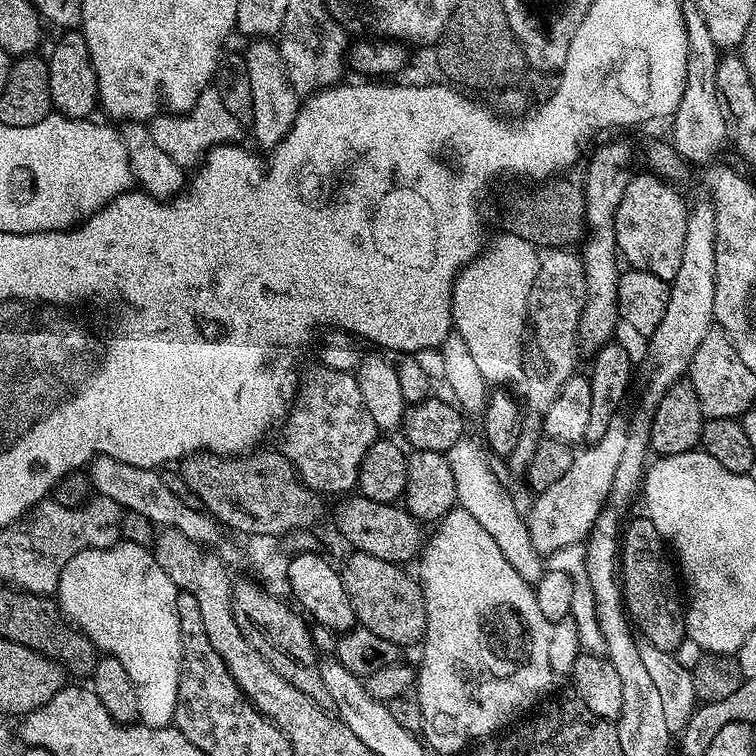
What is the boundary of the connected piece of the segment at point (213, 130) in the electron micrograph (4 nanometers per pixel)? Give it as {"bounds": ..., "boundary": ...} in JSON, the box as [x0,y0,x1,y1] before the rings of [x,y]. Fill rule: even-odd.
{"bounds":[147,86,242,166],"boundary":[[[214,86],[204,89],[202,94],[198,94],[198,102],[186,113],[179,116],[169,116],[167,114],[156,116],[147,121],[147,127],[153,138],[155,145],[168,154],[174,162],[183,166],[199,165],[202,154],[207,153],[209,148],[217,148],[219,144],[230,144],[239,141],[241,138],[242,125],[226,106],[222,106],[218,90]]]}

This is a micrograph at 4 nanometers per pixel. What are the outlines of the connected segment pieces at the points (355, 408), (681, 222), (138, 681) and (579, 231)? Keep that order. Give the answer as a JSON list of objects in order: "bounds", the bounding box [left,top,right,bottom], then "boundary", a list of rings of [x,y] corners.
[{"bounds":[278,366,378,494],"boundary":[[[323,366],[317,369],[309,374],[305,384],[303,381],[288,409],[282,424],[284,441],[278,448],[292,463],[302,483],[313,492],[348,494],[357,487],[362,458],[366,458],[366,450],[378,439],[378,429],[374,418],[370,418],[370,410],[366,410],[366,402],[362,402],[362,390],[358,390],[355,375],[333,372]]]},{"bounds":[616,170,690,282],"boundary":[[[647,170],[641,172],[641,176],[633,175],[629,179],[626,194],[622,194],[622,202],[618,202],[616,247],[625,265],[637,272],[649,272],[670,282],[678,274],[678,266],[682,266],[682,248],[686,246],[686,222],[690,208],[687,203],[684,205],[684,200],[676,189],[679,187]]]},{"bounds":[54,542,180,728],"boundary":[[[121,542],[111,548],[87,548],[74,554],[74,558],[66,562],[54,593],[59,611],[90,637],[101,653],[118,658],[118,662],[126,666],[126,674],[138,694],[138,710],[149,728],[169,727],[176,709],[180,681],[177,591],[148,548]]]},{"bounds":[504,178,585,250],"boundary":[[[549,178],[537,183],[533,192],[520,192],[509,202],[504,224],[511,235],[530,242],[538,250],[568,250],[585,239],[584,189],[577,181],[575,184],[572,180],[560,179],[564,178]]]}]

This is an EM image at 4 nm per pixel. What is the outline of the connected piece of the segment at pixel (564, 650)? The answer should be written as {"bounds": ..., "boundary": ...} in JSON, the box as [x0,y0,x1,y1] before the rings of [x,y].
{"bounds":[414,506,580,752],"boundary":[[[459,506],[451,508],[439,520],[435,528],[436,533],[432,537],[430,535],[427,537],[426,543],[423,545],[422,551],[418,556],[418,563],[420,562],[418,579],[420,581],[420,588],[424,592],[424,601],[426,602],[426,630],[424,631],[422,641],[424,657],[421,658],[420,664],[418,663],[418,675],[414,685],[414,695],[422,706],[422,718],[424,719],[422,736],[426,741],[427,747],[431,751],[433,748],[436,752],[460,752],[464,747],[467,749],[473,742],[479,742],[493,734],[499,733],[501,730],[507,729],[513,721],[523,717],[529,710],[535,709],[545,697],[552,694],[547,694],[547,692],[554,691],[563,680],[565,683],[569,679],[580,650],[580,645],[577,636],[577,626],[572,618],[567,617],[558,622],[546,620],[535,598],[533,585],[527,584],[522,576],[514,570],[514,566],[510,566],[510,562],[506,562],[502,550],[498,550],[498,546],[490,538],[490,534],[486,534],[486,530],[482,530],[482,526],[470,514],[466,514],[464,508]]]}

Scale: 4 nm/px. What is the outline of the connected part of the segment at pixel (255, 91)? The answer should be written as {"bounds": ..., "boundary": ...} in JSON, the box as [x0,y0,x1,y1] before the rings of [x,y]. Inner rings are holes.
{"bounds":[243,38,302,150],"boundary":[[[268,38],[253,39],[243,58],[247,63],[247,74],[250,77],[250,91],[254,98],[254,118],[250,125],[252,136],[265,150],[276,148],[290,134],[294,118],[302,107],[301,97],[290,86],[290,78],[285,72],[281,52],[277,43]]]}

